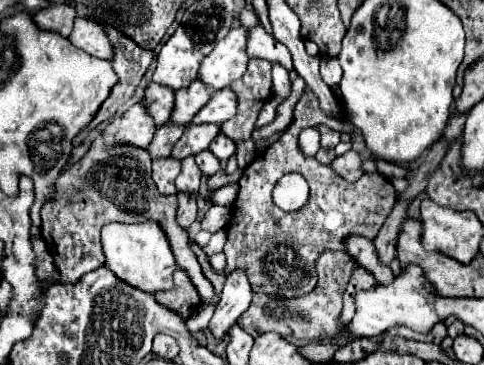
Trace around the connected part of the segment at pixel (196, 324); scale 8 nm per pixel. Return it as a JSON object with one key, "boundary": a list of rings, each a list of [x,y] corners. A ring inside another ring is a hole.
{"boundary":[[[205,304],[195,309],[188,318],[187,327],[191,333],[207,328],[216,308],[216,304]]]}

